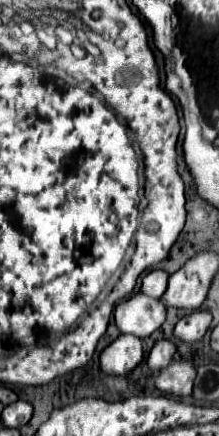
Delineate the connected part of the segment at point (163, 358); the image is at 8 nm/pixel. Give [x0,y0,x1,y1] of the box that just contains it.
[147,339,177,373]

